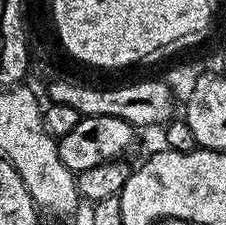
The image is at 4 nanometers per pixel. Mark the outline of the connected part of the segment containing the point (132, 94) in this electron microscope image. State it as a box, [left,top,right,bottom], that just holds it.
[48,78,174,128]

